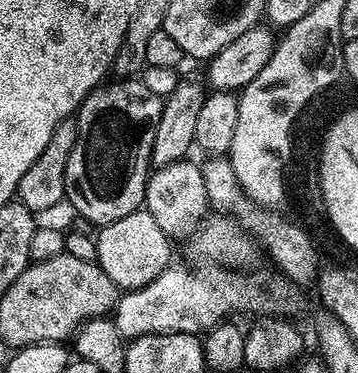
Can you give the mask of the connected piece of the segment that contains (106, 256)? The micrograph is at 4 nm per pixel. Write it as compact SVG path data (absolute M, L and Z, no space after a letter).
M143 207L132 215L124 215L124 219L116 219L116 223L108 223L97 230L98 265L116 283L119 290L127 291L144 287L152 283L157 276L172 264L170 246L172 241L149 211Z

